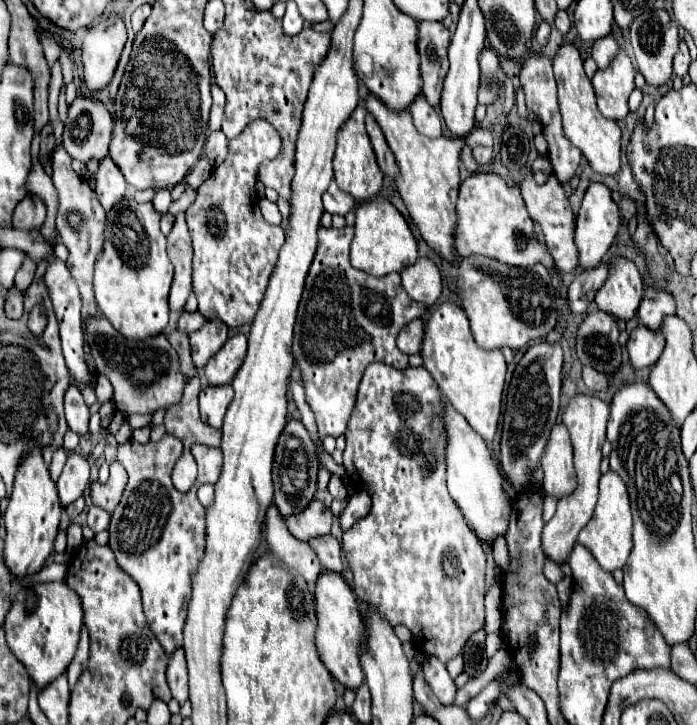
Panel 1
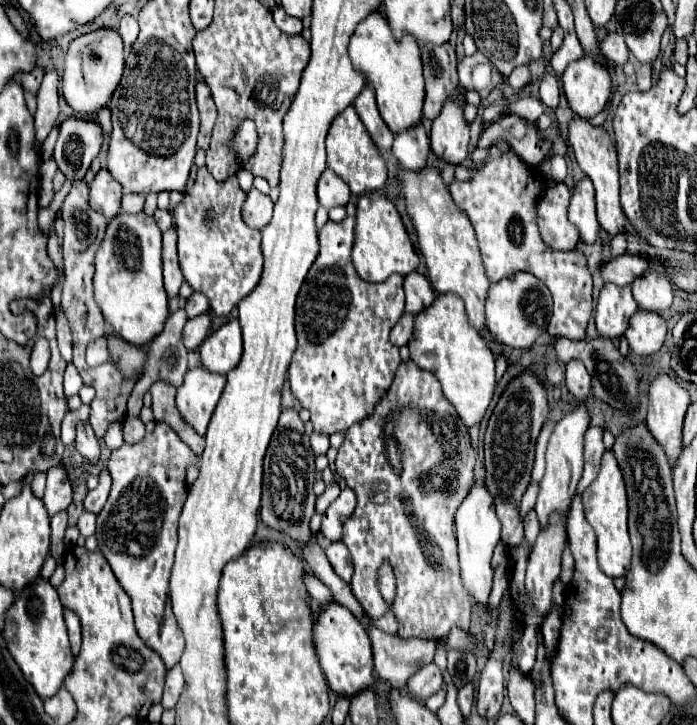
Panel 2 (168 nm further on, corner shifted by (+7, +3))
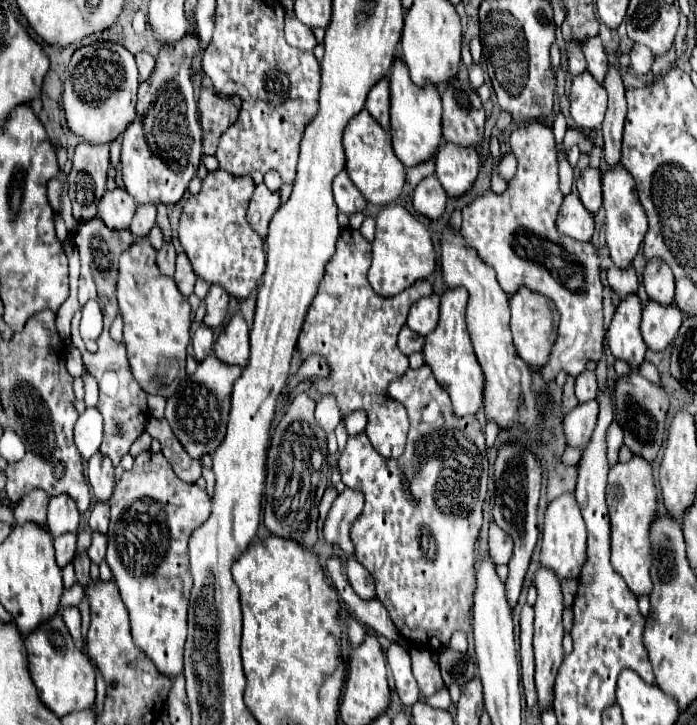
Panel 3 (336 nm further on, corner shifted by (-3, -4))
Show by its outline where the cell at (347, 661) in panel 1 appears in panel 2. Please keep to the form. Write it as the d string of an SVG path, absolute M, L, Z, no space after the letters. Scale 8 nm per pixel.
M332 602L330 606L326 606L314 624L314 646L316 646L316 654L324 670L326 682L334 694L352 698L360 690L372 688L374 662L372 662L370 638L366 628L356 620L356 616L350 610L346 610L338 602Z

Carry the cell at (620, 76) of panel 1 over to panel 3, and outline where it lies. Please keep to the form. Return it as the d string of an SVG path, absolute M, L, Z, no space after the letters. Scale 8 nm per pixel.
M588 73L572 77L570 87L570 113L576 125L584 131L602 127L608 107L608 95L604 85L598 85Z

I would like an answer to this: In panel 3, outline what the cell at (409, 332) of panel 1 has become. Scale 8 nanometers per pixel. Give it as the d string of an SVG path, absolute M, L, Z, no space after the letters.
M402 327L400 335L398 335L398 347L404 355L410 355L410 353L416 353L420 351L424 345L424 337L418 335L416 331L412 331L410 327Z

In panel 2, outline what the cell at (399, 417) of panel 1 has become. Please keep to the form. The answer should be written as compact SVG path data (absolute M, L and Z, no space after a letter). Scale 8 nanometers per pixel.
M412 360L402 362L394 374L388 394L378 402L372 418L356 422L346 430L346 438L338 448L336 472L354 490L358 504L352 516L344 522L342 542L348 546L354 564L352 592L368 616L380 618L386 614L388 604L378 594L376 570L384 560L390 560L396 574L396 598L392 610L400 622L400 638L438 640L452 628L468 632L472 618L472 600L464 590L458 566L454 516L456 506L472 488L476 454L470 444L468 428L460 422L456 410L446 402L440 382L428 370L420 370Z

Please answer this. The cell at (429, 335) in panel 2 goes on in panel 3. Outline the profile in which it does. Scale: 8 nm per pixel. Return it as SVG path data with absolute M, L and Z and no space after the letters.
M462 287L448 289L440 297L440 321L436 329L426 335L426 343L422 349L422 355L430 365L434 377L450 393L454 413L458 417L476 415L478 411L484 409L484 385L486 385L482 367L478 365L476 353L470 343L470 333L466 329L466 303L468 291Z

